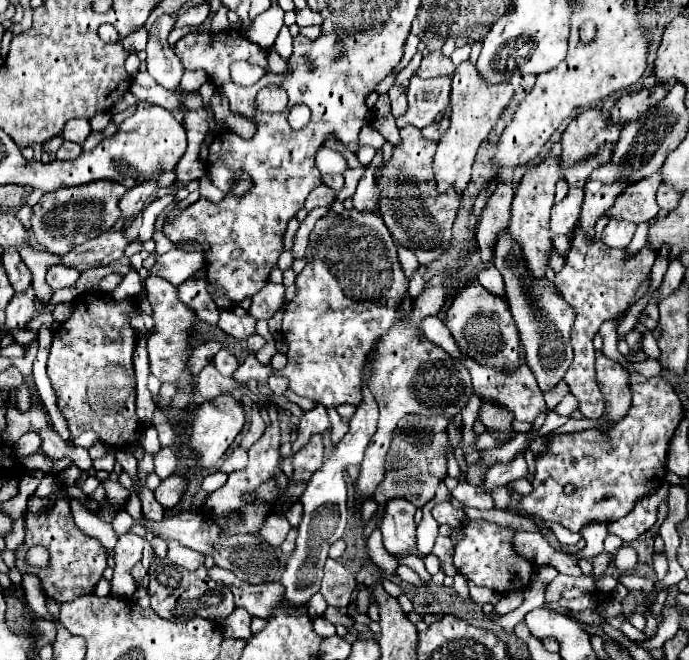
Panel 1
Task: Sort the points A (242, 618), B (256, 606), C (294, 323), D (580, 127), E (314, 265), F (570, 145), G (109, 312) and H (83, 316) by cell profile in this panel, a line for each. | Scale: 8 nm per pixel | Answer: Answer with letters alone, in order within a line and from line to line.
A
B
C E
D F
G H

